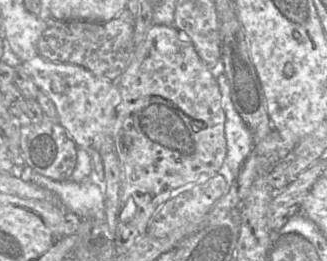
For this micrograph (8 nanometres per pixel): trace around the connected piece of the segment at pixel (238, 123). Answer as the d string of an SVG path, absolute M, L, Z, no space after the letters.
M222 72L213 73L221 94L222 107L225 112L225 137L227 144L226 163L238 176L246 158L254 147L253 135L236 111L230 95L227 77Z

